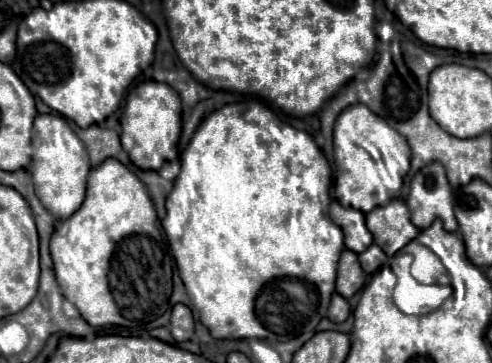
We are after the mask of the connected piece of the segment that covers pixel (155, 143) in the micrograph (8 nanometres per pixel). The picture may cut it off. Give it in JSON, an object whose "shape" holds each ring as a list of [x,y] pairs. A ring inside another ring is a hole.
{"shape":[[[144,81],[140,85],[131,88],[126,97],[126,107],[124,107],[124,115],[122,115],[122,147],[128,153],[130,161],[140,167],[140,169],[160,169],[162,165],[179,156],[178,137],[180,137],[180,97],[178,93],[166,85],[166,83],[158,83],[158,81]]]}

